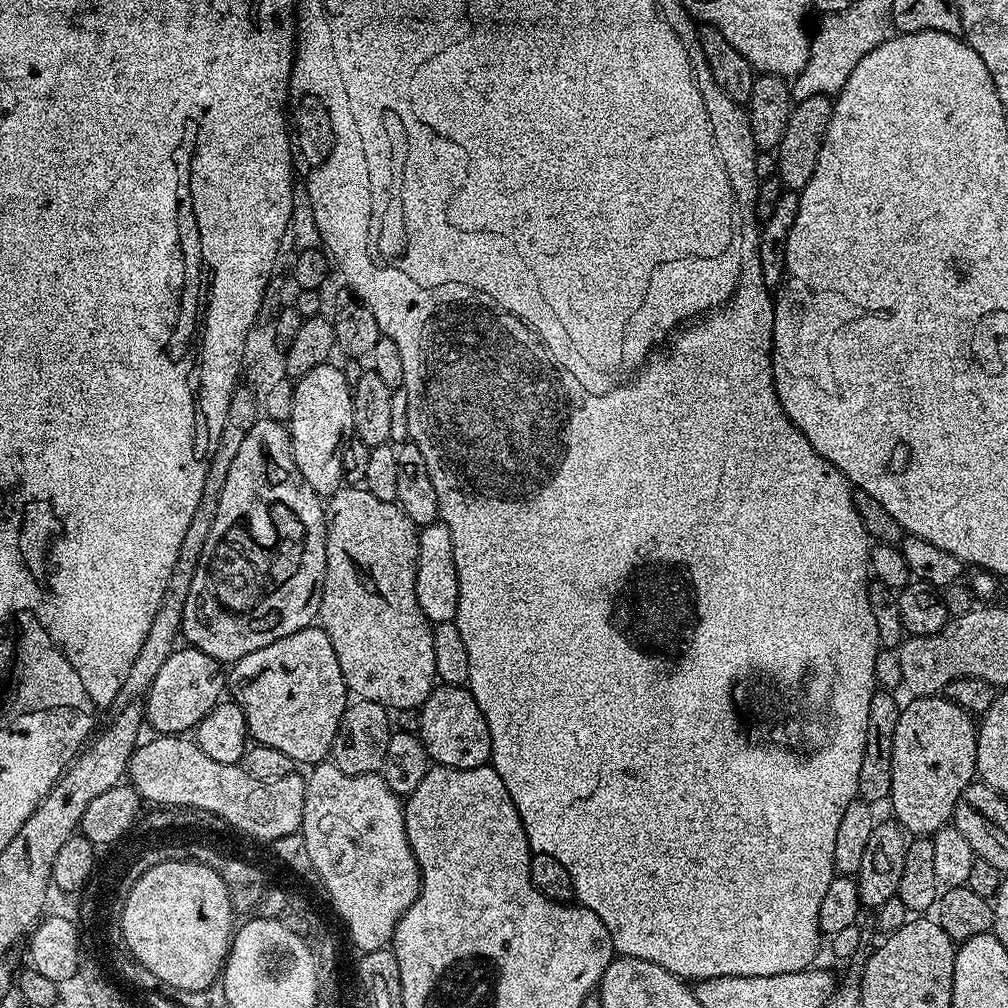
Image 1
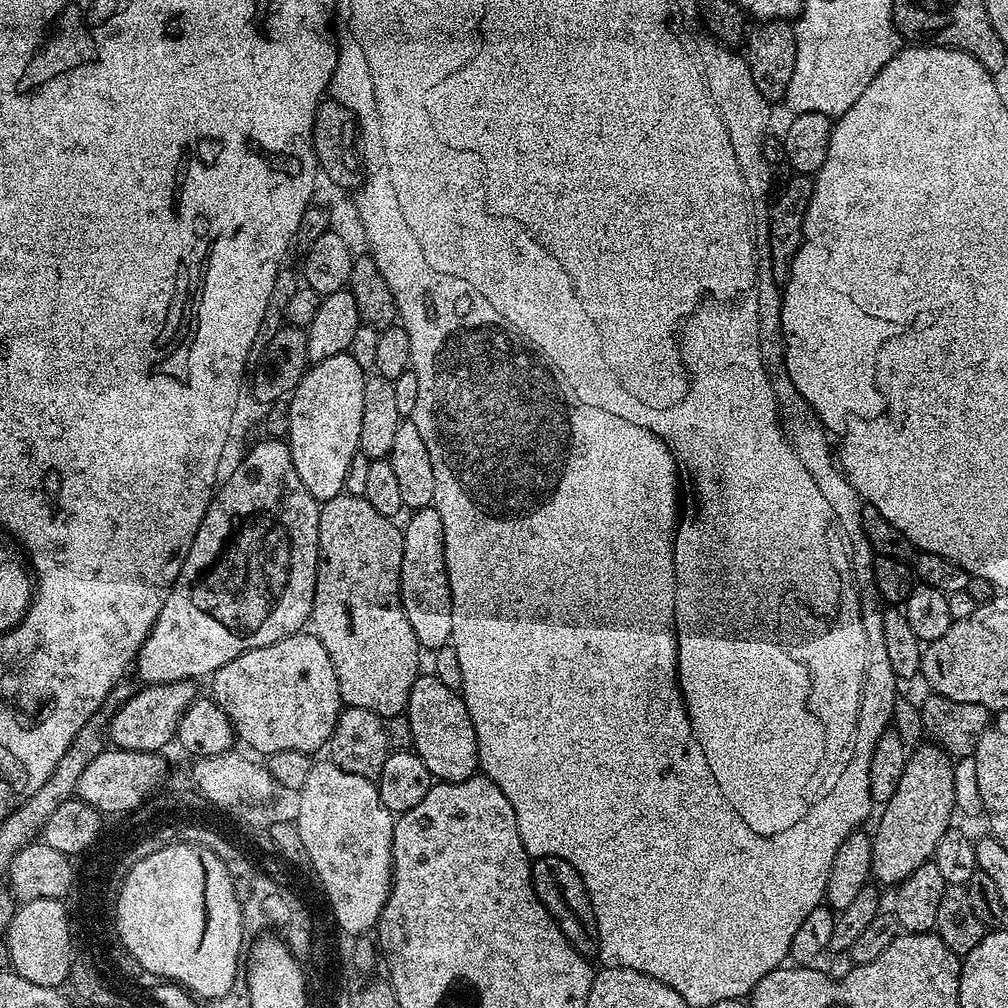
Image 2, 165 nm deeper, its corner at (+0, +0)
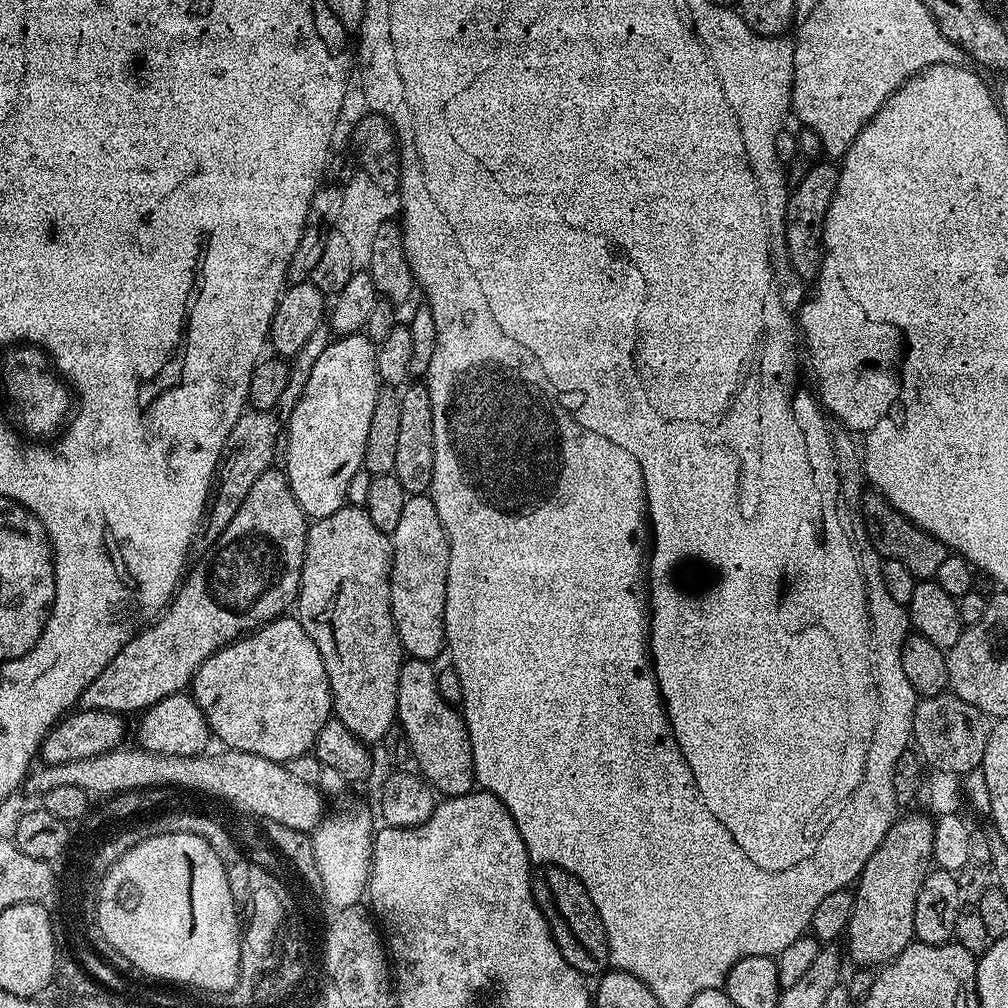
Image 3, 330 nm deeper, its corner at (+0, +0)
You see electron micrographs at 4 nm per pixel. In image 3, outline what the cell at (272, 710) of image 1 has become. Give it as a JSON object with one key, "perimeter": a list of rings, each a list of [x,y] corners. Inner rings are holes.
{"perimeter":[[[288,614],[278,620],[271,620],[206,658],[192,679],[190,695],[202,710],[211,735],[215,739],[217,736],[223,747],[233,748],[236,752],[258,754],[277,762],[286,762],[290,758],[298,758],[304,752],[312,752],[318,730],[322,730],[322,726],[333,715],[332,688],[328,684],[322,654],[318,654],[314,638],[302,630],[299,619]]]}

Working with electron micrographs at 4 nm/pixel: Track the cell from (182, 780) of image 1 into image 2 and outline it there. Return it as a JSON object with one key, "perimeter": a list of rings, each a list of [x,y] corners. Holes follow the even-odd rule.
{"perimeter":[[[112,748],[98,754],[86,770],[82,770],[82,778],[78,778],[76,796],[85,800],[90,806],[97,808],[101,814],[106,814],[111,809],[117,809],[121,814],[132,812],[140,803],[147,801],[152,796],[156,780],[161,772],[169,768],[169,761],[158,752],[135,752]]]}

